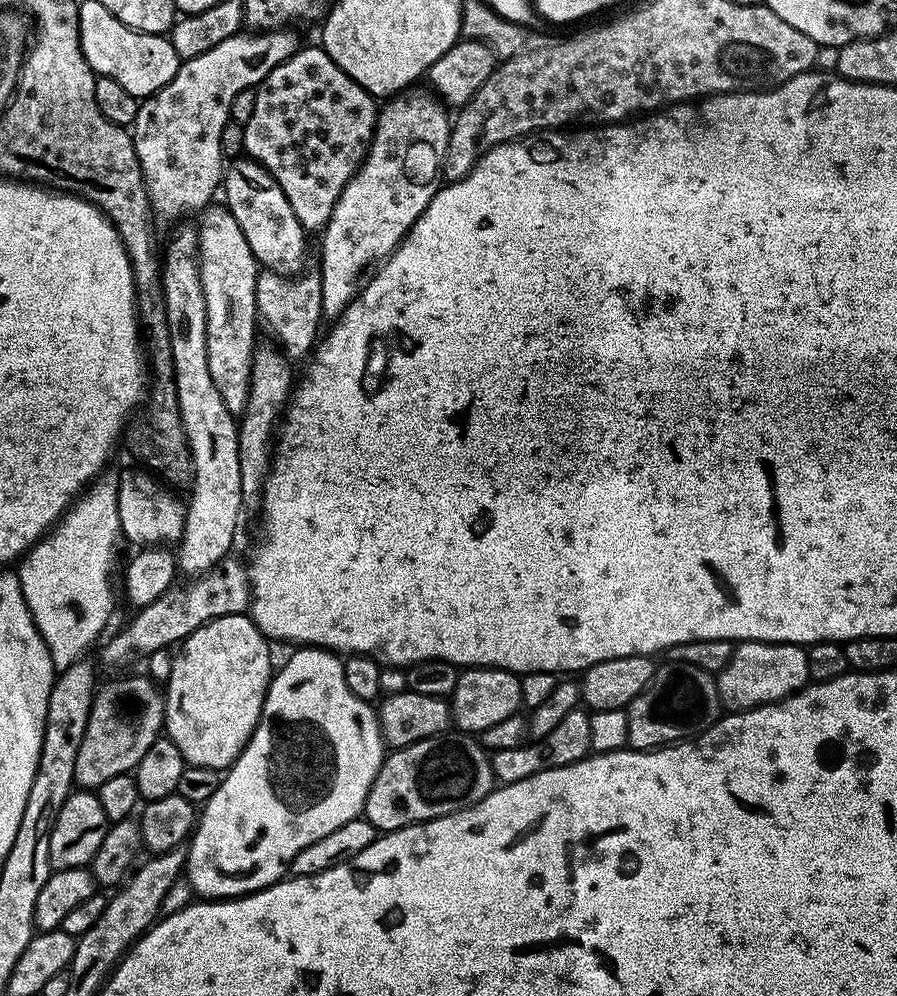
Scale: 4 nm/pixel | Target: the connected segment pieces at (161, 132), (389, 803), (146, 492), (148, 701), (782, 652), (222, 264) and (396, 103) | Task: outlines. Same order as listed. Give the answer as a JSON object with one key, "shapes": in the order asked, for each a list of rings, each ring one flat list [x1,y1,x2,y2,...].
{"shapes":[[[288,26,271,30,241,30,236,35,218,42,218,46,198,54,198,58,183,61,178,74,174,74,174,78,170,78,170,82,166,82,162,90,140,100,138,118,134,118,130,131,140,169,144,175,148,201,152,207,153,217,157,221,179,221,187,217,184,216,187,212,192,212,195,208,203,209,215,192,217,195,226,171,222,130,230,120,230,106,234,106,234,98,238,98,242,90,260,86,272,71,275,73,284,66,279,64,286,63,299,50,300,36,292,31,296,30]],[[449,730,389,751,370,786,362,816,381,833,393,832,474,806,497,784,491,755,481,741,467,732]],[[142,470,138,476,121,473,118,482,118,518,125,541,135,546,168,546,179,541,184,529,183,499,179,500,151,471]],[[147,674,124,676,97,687,86,734,82,734,82,746,78,746,78,758,74,758,74,778,81,789,95,790,102,782,135,770,138,762,142,762,142,754,164,732,164,698,161,685]],[[741,640,732,649,730,662,716,676,721,705,732,712,746,712,764,704,779,704,809,683,808,648,798,644,771,644]],[[225,206,203,209,204,217,198,220,200,234,200,281,202,294,206,302,206,362,210,362,210,378,214,378,214,386,218,386,218,394,222,394,222,402,226,402,226,410,234,414,243,413,246,402,250,398,250,376,252,374,252,353,258,343,258,317,256,315,256,277,258,261,242,229,235,221,234,215]],[[405,90,391,97,385,103,388,105,385,108,383,105,377,111,376,129,366,158,360,163,360,169,354,174,354,178,346,182,338,202,334,202,334,214,330,214,330,222,319,237,321,240,318,271,322,282,322,310,325,317,341,316,350,301,360,293,365,277,387,261,404,237,411,233,412,223,420,217,422,210,430,206,430,198,436,196,448,139,452,133,450,112,431,91,416,91]]]}

